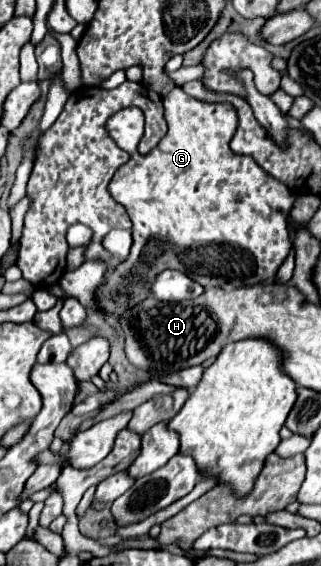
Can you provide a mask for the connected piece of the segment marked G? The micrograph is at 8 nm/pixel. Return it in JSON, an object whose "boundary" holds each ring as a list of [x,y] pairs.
{"boundary":[[[180,87],[164,95],[162,103],[168,133],[148,155],[132,153],[130,161],[114,173],[108,187],[110,195],[126,207],[132,219],[134,243],[130,255],[110,271],[96,289],[96,307],[106,315],[120,317],[142,303],[152,293],[152,283],[164,269],[182,271],[202,287],[238,289],[274,279],[292,249],[288,219],[296,193],[284,183],[270,179],[250,157],[230,151],[228,143],[238,121],[234,109],[226,103],[210,105],[190,99]]]}

